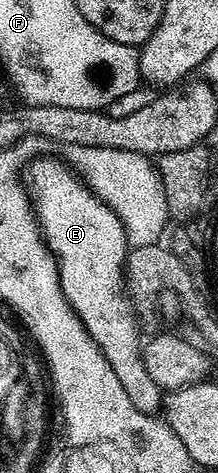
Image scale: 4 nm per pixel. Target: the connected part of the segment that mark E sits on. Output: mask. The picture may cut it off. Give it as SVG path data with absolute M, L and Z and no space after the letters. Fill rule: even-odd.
M38 160L33 164L34 161L25 169L24 187L32 197L32 211L47 249L58 261L64 298L104 358L108 358L112 370L116 370L130 406L141 415L155 415L163 407L164 392L152 382L142 361L144 344L127 295L128 237L124 226L118 215L79 179L69 163Z

